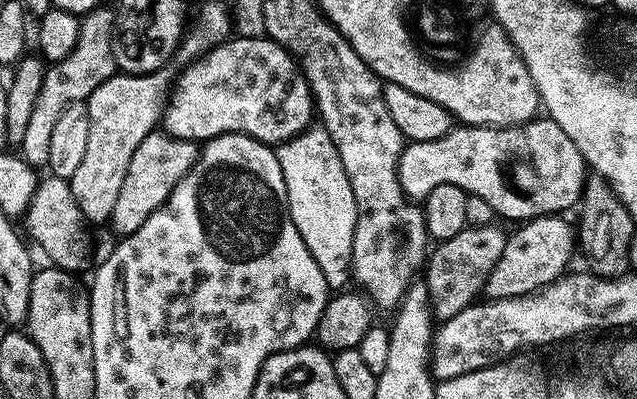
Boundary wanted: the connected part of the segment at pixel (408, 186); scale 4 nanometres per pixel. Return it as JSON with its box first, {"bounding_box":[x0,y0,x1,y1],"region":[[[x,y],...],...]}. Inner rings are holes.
{"bounding_box":[399,116,589,220],"region":[[[536,116],[530,122],[524,122],[522,126],[465,126],[459,124],[451,129],[448,134],[441,136],[437,140],[407,142],[399,157],[399,179],[401,180],[401,188],[407,193],[408,198],[422,200],[429,196],[429,192],[433,192],[433,188],[437,188],[437,184],[457,184],[457,188],[461,188],[466,194],[481,196],[481,200],[489,203],[489,208],[493,208],[500,219],[519,218],[517,220],[528,220],[547,215],[562,215],[564,212],[567,212],[565,210],[569,209],[571,205],[572,209],[582,199],[583,184],[587,181],[588,177],[589,167],[584,162],[577,144],[573,144],[573,140],[569,140],[569,136],[565,136],[565,131],[557,128],[554,120],[546,116]]]}

